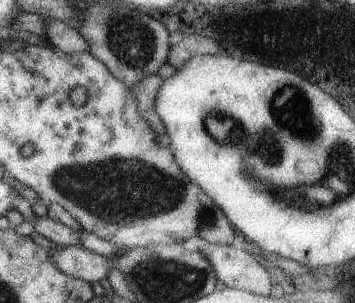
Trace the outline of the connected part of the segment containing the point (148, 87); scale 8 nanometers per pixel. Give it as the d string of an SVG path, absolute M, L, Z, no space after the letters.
M155 72L141 77L139 82L129 89L136 102L136 113L143 118L147 128L150 128L155 136L165 132L159 116L155 114L155 109L152 107L156 90L162 82L163 80Z

